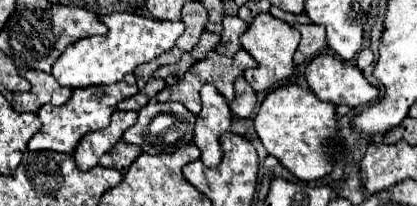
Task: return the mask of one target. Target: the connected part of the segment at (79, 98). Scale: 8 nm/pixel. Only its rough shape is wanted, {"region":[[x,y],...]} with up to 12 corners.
{"region":[[136,78],[72,90],[64,106],[36,112],[42,128],[28,150],[72,154],[82,136],[106,128]]}

